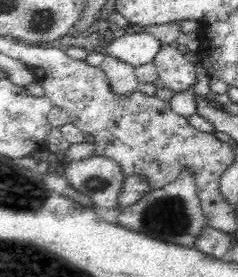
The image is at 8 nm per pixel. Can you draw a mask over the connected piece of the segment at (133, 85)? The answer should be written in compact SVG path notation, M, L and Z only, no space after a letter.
M106 57L101 65L101 70L108 78L110 91L115 97L130 97L138 91L140 82L137 80L135 69L114 58Z

